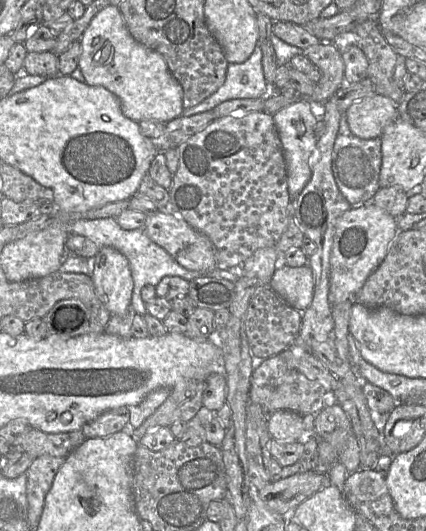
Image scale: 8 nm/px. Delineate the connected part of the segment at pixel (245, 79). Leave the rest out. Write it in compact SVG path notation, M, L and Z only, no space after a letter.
M257 41L251 56L243 63L229 63L224 84L198 105L184 109L182 116L193 116L212 110L217 105L231 99L267 98L279 95L275 84L269 84L262 66L262 49Z

